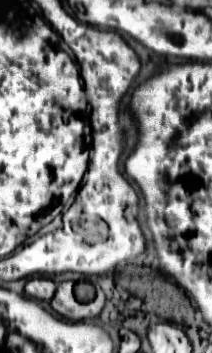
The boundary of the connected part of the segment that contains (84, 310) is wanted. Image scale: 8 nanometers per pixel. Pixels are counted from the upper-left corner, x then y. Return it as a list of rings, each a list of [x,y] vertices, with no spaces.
[[[72,281],[62,282],[52,298],[52,308],[68,318],[68,320],[86,320],[86,318],[96,318],[106,302],[104,298],[104,292],[98,288],[98,294],[94,300],[90,300],[88,304],[82,304],[74,298],[74,287],[75,283]]]

